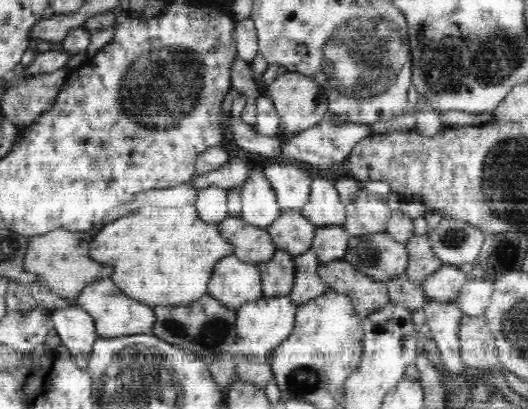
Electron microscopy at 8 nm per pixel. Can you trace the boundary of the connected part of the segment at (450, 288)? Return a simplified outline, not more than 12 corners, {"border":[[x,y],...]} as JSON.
{"border":[[444,264],[423,280],[429,300],[455,302],[468,280]]}

